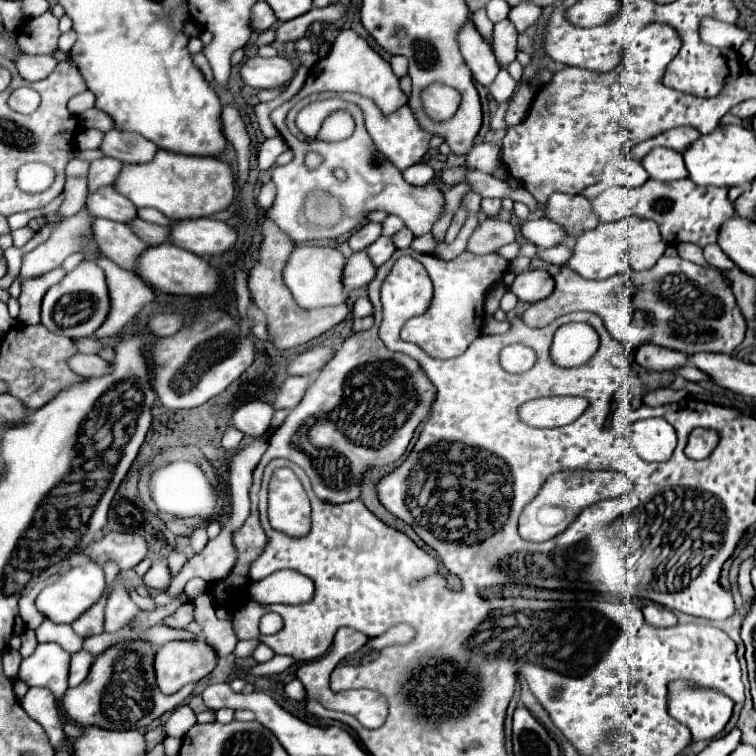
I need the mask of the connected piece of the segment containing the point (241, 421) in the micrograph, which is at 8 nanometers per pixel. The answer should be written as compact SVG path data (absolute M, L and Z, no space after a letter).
M259 400L245 402L233 414L233 426L241 430L245 436L261 438L271 428L273 412L275 412L273 406L267 402L259 402Z

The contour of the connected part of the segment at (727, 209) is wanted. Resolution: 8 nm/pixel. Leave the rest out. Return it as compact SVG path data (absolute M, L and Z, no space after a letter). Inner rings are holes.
M689 178L677 180L677 182L657 182L647 180L639 188L609 188L597 198L593 198L593 210L599 216L599 222L615 222L625 216L641 216L651 218L657 222L661 236L667 244L681 244L691 242L701 248L717 240L717 226L725 222L729 216L733 216L733 206L727 198L727 188L719 186L697 186ZM651 190L663 190L663 192L651 192Z

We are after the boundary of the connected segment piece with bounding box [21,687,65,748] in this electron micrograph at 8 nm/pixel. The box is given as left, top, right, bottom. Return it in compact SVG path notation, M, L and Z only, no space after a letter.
M30 687L29 692L25 694L25 698L21 698L21 706L27 710L27 714L33 720L37 720L45 728L45 732L47 732L47 736L49 736L49 740L55 748L63 744L65 734L63 734L59 710L57 710L55 698L49 690Z

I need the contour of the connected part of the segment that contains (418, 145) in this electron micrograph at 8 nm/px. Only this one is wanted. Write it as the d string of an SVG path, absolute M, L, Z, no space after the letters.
M347 94L347 100L349 102L355 102L361 110L363 110L363 116L365 116L365 126L367 126L367 132L369 136L373 138L375 146L379 148L381 154L385 154L399 170L405 170L417 162L423 160L423 156L429 152L429 140L431 140L431 134L425 132L419 122L415 120L413 112L409 106L401 106L397 112L393 112L391 116L383 116L375 102L369 100L369 98L361 98L357 94Z

